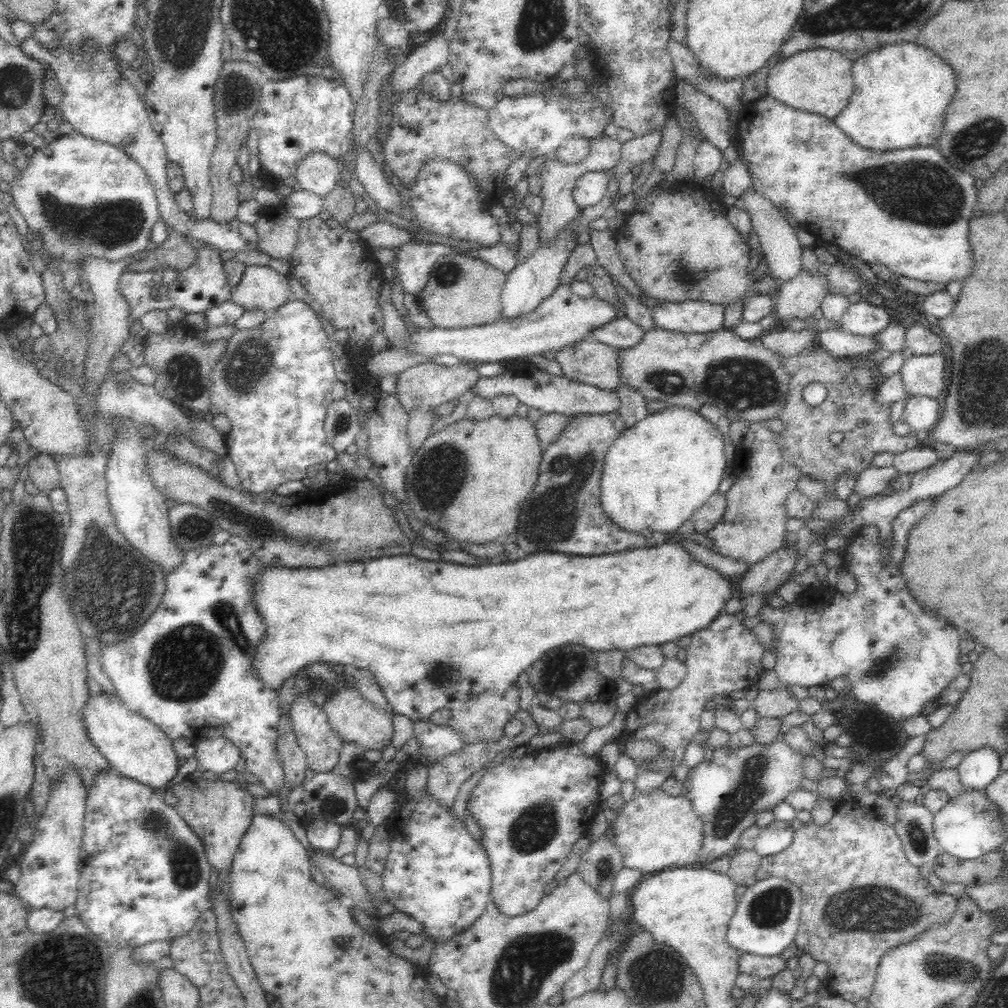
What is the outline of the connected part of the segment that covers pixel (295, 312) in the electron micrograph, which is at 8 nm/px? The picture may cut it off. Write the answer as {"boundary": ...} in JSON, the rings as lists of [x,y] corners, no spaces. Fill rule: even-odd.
{"boundary":[[[291,297],[286,305],[269,312],[264,323],[233,334],[224,356],[212,367],[209,376],[211,405],[226,415],[232,424],[231,430],[224,434],[226,456],[234,463],[240,484],[254,495],[272,492],[288,480],[302,480],[308,466],[334,460],[336,451],[323,432],[323,426],[337,379],[330,342],[322,322],[306,302]]]}

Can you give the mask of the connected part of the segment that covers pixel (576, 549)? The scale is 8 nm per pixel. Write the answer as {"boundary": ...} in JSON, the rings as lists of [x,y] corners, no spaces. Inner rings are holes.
{"boundary":[[[618,411],[570,416],[570,421],[564,430],[542,451],[538,480],[532,489],[532,494],[527,496],[523,502],[519,513],[518,528],[516,528],[516,544],[519,549],[529,554],[548,550],[548,552],[576,556],[602,556],[646,548],[646,538],[642,538],[636,532],[624,531],[616,526],[616,523],[604,514],[604,509],[600,506],[600,480],[605,456],[608,449],[626,428]]]}

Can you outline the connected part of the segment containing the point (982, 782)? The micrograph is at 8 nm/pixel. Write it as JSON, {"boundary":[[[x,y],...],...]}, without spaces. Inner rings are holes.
{"boundary":[[[980,748],[964,754],[962,763],[957,767],[960,783],[968,790],[985,790],[1000,774],[1001,757],[992,748]]]}

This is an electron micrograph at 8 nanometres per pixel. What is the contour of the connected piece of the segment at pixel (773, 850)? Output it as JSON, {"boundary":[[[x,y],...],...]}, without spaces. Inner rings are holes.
{"boundary":[[[774,819],[771,824],[762,827],[755,840],[755,851],[761,857],[772,856],[785,851],[796,834],[797,824]]]}

